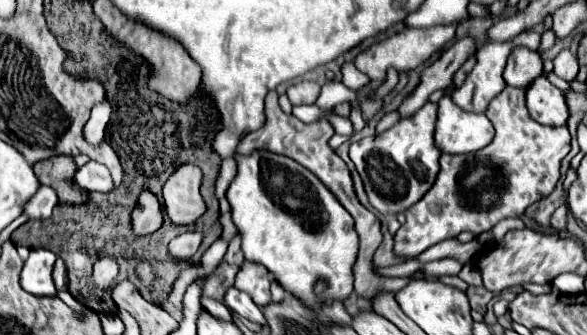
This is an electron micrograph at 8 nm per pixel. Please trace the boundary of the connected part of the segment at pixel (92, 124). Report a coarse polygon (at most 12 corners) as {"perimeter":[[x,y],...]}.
{"perimeter":[[102,101],[92,109],[84,127],[88,143],[104,141],[112,105]]}

